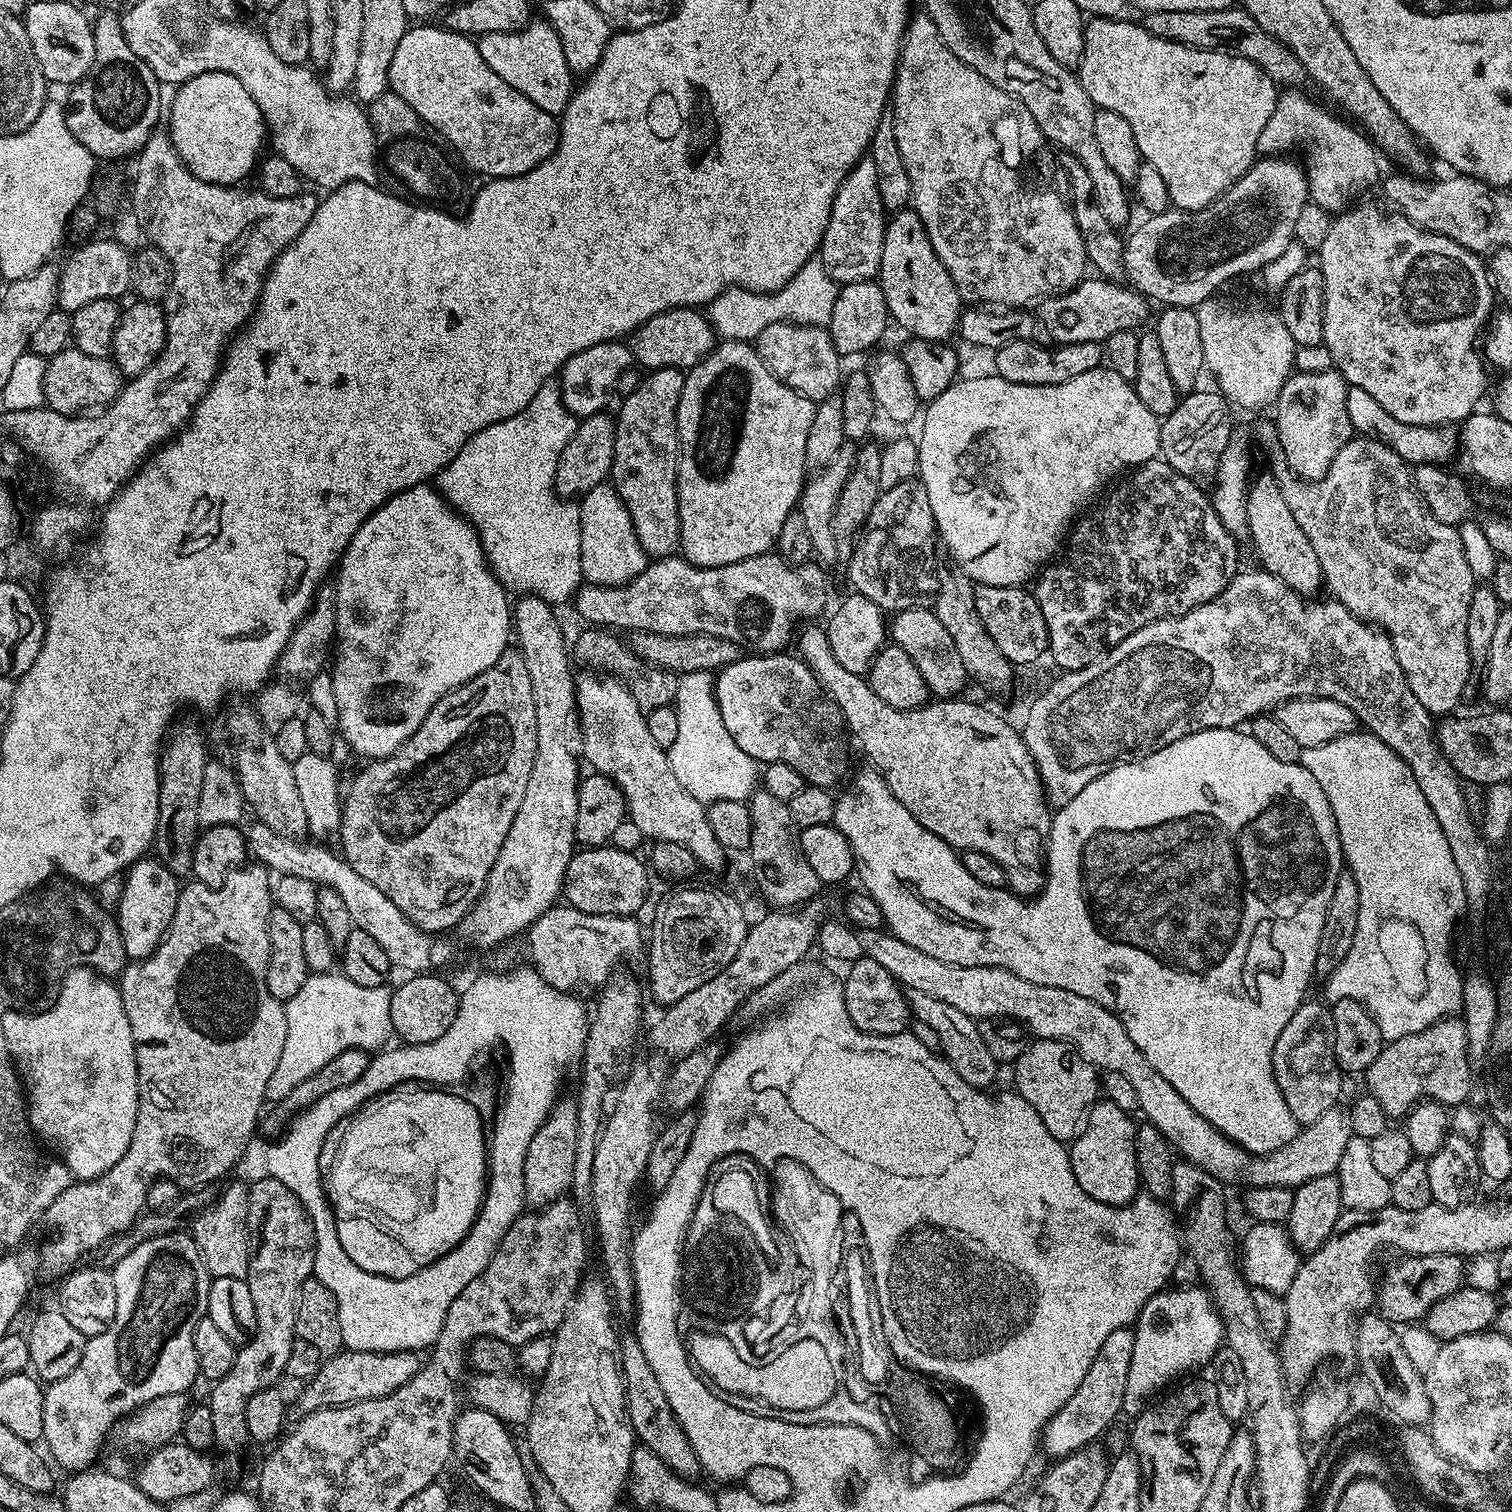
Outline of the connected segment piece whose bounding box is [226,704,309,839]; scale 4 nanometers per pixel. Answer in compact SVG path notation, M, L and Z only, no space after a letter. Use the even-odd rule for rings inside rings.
M236 704L226 716L226 728L236 738L236 764L245 803L255 812L262 824L292 839L305 837L308 831L306 810L298 795L291 763L279 753L276 737L266 730L261 718L251 705Z

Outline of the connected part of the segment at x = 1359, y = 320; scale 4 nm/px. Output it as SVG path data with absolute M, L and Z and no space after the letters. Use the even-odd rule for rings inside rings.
M1349 207L1339 213L1331 221L1326 240L1318 249L1318 267L1324 279L1324 339L1322 344L1328 348L1332 355L1335 371L1344 377L1345 384L1366 390L1386 414L1398 418L1403 424L1414 426L1448 426L1457 420L1463 422L1477 411L1480 399L1484 396L1484 368L1481 357L1472 353L1472 343L1481 335L1482 329L1489 323L1493 315L1492 296L1494 300L1494 284L1490 279L1489 269L1479 255L1473 254L1463 248L1458 241L1451 240L1449 236L1439 236L1431 230L1422 230L1421 225L1413 222L1403 214L1397 216L1383 216L1376 208Z

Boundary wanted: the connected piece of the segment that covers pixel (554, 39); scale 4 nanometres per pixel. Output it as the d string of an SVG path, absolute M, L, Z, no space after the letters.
M529 22L520 32L491 32L479 37L480 53L486 66L490 66L502 82L510 82L510 86L514 86L518 94L526 94L534 106L542 106L542 110L559 117L572 97L574 73L566 66L562 42L552 25L539 23Z

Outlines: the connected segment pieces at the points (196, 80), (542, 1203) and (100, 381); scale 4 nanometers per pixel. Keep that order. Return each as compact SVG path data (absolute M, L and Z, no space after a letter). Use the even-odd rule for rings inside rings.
M207 72L201 76L190 78L175 89L176 97L172 100L172 117L169 118L167 127L182 162L202 182L207 184L222 184L236 186L248 176L248 171L255 169L258 164L256 155L260 152L260 139L265 139L266 125L260 115L254 98L234 78L225 72Z
M570 1099L553 1103L552 1113L544 1125L530 1138L530 1150L526 1150L524 1163L524 1198L532 1210L547 1208L561 1199L571 1189L574 1178L574 1158L578 1150L578 1114Z
M75 346L47 357L44 365L44 404L58 414L79 416L87 413L87 408L103 409L115 400L121 387L122 373L111 359L82 354Z

